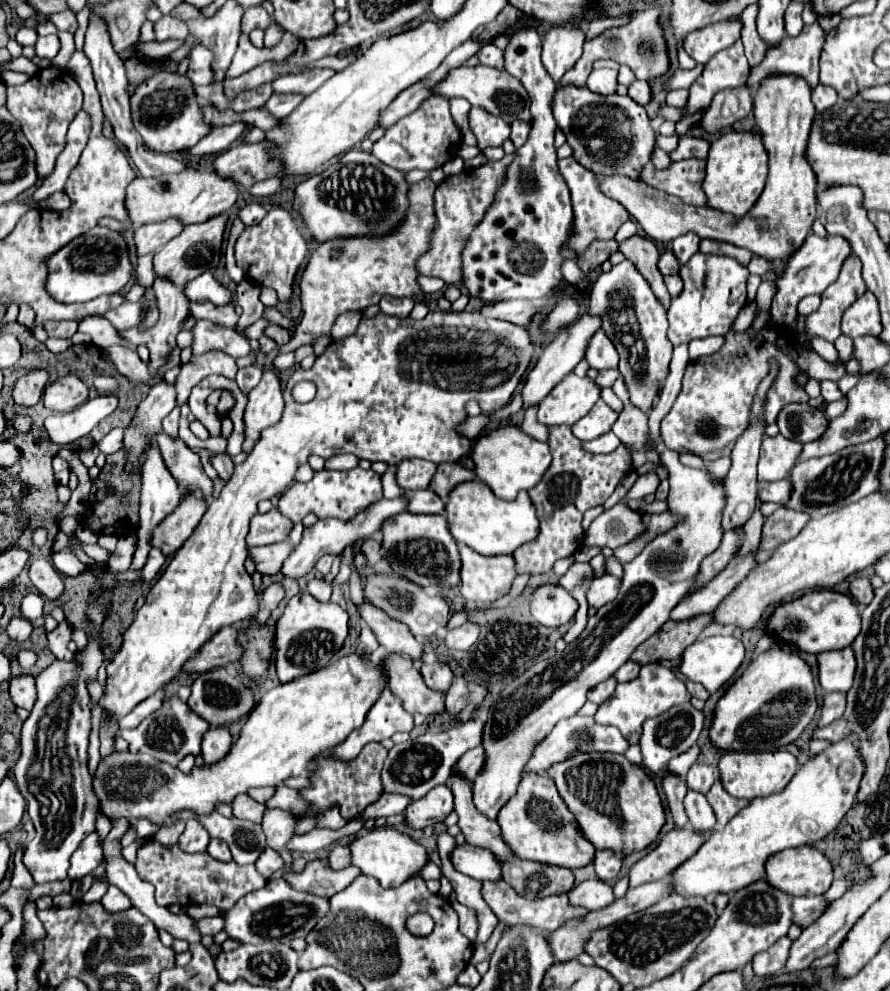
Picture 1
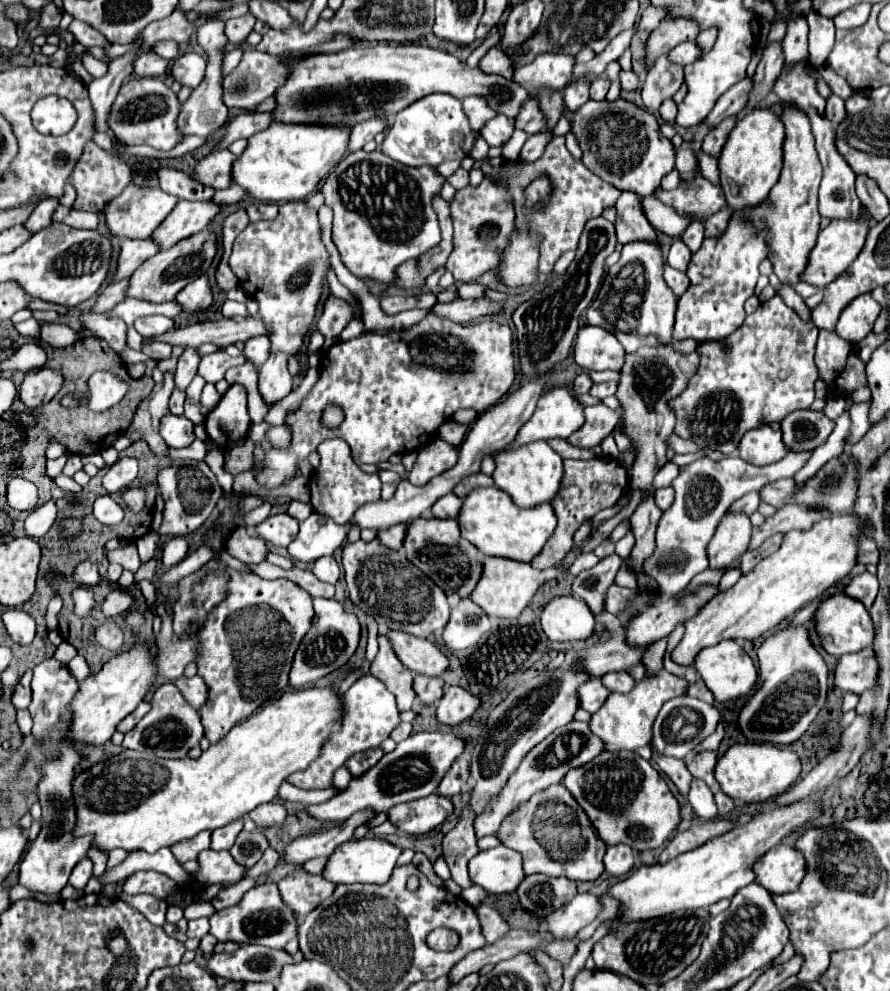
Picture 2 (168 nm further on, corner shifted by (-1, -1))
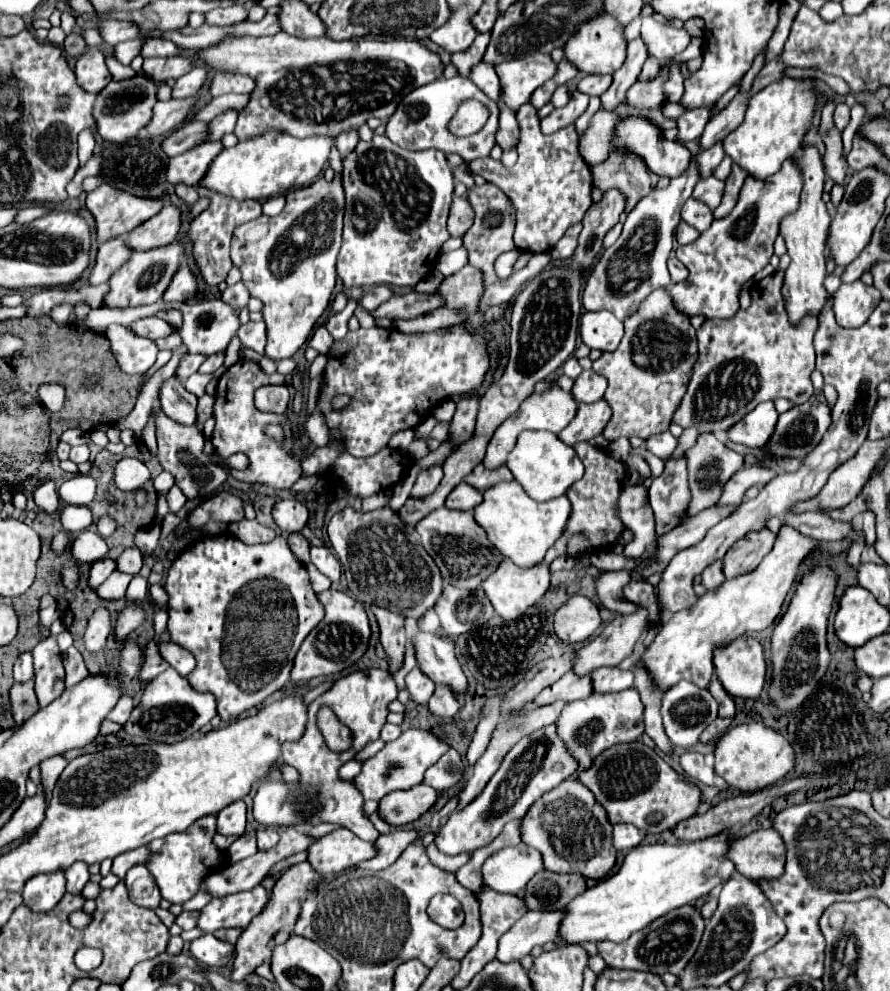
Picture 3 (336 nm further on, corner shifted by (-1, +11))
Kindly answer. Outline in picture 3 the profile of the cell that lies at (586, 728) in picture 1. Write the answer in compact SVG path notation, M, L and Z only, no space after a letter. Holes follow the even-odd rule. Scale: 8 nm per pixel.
M554 723L530 733L528 737L522 737L508 751L508 757L504 757L500 769L494 773L476 801L472 801L460 813L452 813L448 823L440 827L434 839L438 851L446 855L458 855L462 851L474 851L482 845L488 845L508 821L520 819L542 793L572 777L574 771L576 761L572 761L572 753L564 749L564 741L560 741Z

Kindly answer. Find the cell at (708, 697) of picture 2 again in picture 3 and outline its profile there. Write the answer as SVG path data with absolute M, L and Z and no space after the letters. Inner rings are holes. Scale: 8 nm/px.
M782 525L772 551L762 559L762 563L746 575L726 579L716 593L704 593L698 597L696 605L674 613L668 623L660 629L656 641L644 651L642 661L652 673L660 691L670 689L680 679L692 681L694 685L706 689L714 675L712 651L716 645L724 645L730 639L744 635L748 631L762 631L774 625L782 611L788 591L802 573L802 563L810 553L818 549L818 541L804 537L798 529Z

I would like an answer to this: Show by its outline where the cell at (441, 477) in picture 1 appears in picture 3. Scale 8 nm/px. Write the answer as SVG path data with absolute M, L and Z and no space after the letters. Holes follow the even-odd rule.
M476 465L476 469L472 473L468 473L468 477L464 477L464 481L478 491L484 491L484 489L488 489L500 481L512 481L512 479L514 477L506 467L488 471L488 469L484 469L484 465Z

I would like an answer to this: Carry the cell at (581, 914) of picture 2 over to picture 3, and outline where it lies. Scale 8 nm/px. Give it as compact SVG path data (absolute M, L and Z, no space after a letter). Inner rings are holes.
M560 909L560 913L536 913L528 911L528 917L522 917L504 933L498 941L496 959L508 963L512 959L522 959L536 945L544 945L554 941L560 933L560 921L568 909Z

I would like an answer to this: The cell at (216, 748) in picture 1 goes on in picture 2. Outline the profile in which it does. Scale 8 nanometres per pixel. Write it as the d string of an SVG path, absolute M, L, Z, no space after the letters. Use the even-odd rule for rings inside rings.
M214 559L202 565L200 571L182 577L178 581L178 589L180 597L172 607L172 629L176 639L198 639L198 675L208 685L208 699L200 707L200 715L206 737L214 745L236 723L252 715L264 701L288 687L288 671L292 667L294 653L308 629L312 627L312 597L290 579L268 581L248 571L236 571L226 563ZM210 571L228 573L230 581L226 589L226 599L212 607L202 621L194 623L194 619L202 615L202 607L194 601L194 587L204 581Z

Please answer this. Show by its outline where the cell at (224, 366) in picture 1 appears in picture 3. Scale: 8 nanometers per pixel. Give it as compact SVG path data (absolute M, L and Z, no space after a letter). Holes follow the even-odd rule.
M264 385L256 389L256 407L260 411L270 413L286 413L288 411L290 393L286 385Z

